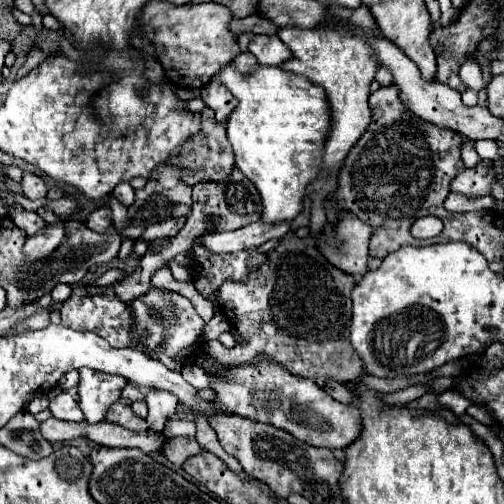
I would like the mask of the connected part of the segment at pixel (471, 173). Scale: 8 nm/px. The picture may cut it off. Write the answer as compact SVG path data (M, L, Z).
M479 163L477 167L465 169L459 177L455 177L453 183L451 183L451 191L463 193L463 195L469 195L469 197L489 195L491 193L491 185L497 181L495 177L497 175L495 175L493 165Z

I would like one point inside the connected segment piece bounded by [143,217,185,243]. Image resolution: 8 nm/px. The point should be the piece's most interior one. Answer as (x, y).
(170, 228)

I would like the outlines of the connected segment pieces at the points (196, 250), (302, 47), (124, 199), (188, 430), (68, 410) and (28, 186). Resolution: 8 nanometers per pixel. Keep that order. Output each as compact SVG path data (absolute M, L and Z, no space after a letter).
M201 237L193 241L191 249L193 261L191 261L191 275L195 289L209 299L215 309L219 311L219 287L225 281L239 281L245 283L247 275L253 269L259 269L267 261L267 253L261 253L259 247L249 247L239 253L211 253Z
M329 5L329 15L335 17L333 23L323 23L319 29L301 29L301 27L281 27L279 39L291 49L291 59L281 63L283 71L291 71L297 75L305 75L313 83L319 83L325 87L327 99L331 103L331 133L325 143L325 169L333 169L335 173L325 179L323 175L313 181L309 187L319 191L325 189L327 193L335 189L337 171L347 157L349 149L355 145L355 141L363 135L371 121L371 109L369 109L369 87L375 79L375 73L379 69L377 55L371 49L365 35L381 35L377 29L377 23L367 9L367 5L361 5L359 9L347 9L341 5Z
M119 183L117 187L115 187L115 191L113 191L113 195L123 203L123 205L131 205L133 201L135 201L135 191L133 191L133 187L129 185L129 183Z
M171 419L166 423L163 434L166 434L166 438L169 439L179 437L179 435L195 437L195 423L182 419Z
M63 391L61 395L57 395L51 405L49 405L51 413L55 419L69 419L69 421L83 421L83 413L79 409L79 403L67 393Z
M25 173L23 175L21 187L25 191L25 197L29 197L29 199L41 199L49 191L47 185L45 185L45 181L39 175L33 175L33 173Z

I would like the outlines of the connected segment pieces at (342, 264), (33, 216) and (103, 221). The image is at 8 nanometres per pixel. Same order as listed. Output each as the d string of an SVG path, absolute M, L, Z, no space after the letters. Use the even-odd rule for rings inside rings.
M341 215L335 229L327 229L319 239L319 251L327 255L327 261L341 271L347 271L355 279L367 273L371 227L351 215Z
M13 203L13 205L9 207L9 217L11 217L13 223L15 223L19 229L23 229L27 235L33 235L35 231L39 231L39 229L43 229L43 227L47 225L35 211L23 209L19 203Z
M99 207L97 211L93 211L89 217L87 217L87 221L85 221L85 225L91 229L91 231L105 231L109 225L111 225L111 221L113 221L113 217L111 217L111 209L109 207Z

